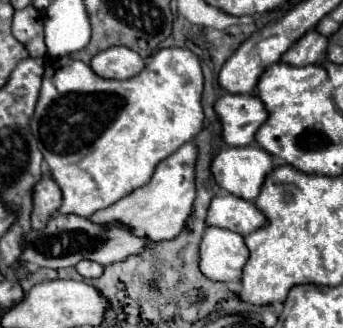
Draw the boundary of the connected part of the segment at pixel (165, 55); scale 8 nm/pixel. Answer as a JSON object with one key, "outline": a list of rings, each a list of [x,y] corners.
{"outline":[[[182,47],[160,49],[136,77],[126,81],[102,79],[80,59],[60,57],[48,61],[30,129],[44,159],[56,161],[56,183],[62,189],[62,207],[58,211],[92,217],[96,211],[110,207],[146,185],[162,159],[200,133],[204,123],[202,91],[204,77],[200,60],[190,49]]]}

